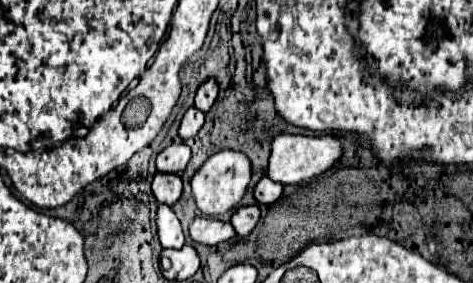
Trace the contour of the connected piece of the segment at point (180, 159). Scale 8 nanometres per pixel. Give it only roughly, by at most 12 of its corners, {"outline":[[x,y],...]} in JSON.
{"outline":[[171,144],[157,156],[159,172],[181,172],[191,158],[187,144]]}

